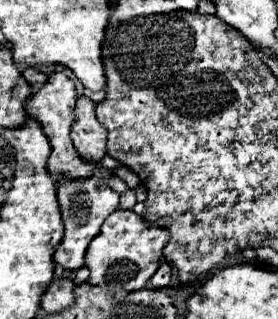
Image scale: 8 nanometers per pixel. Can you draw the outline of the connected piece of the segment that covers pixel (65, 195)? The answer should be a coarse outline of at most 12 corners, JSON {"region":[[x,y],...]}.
{"region":[[112,171],[58,183],[64,237],[54,261],[84,265],[88,243],[120,195],[106,187]]}

